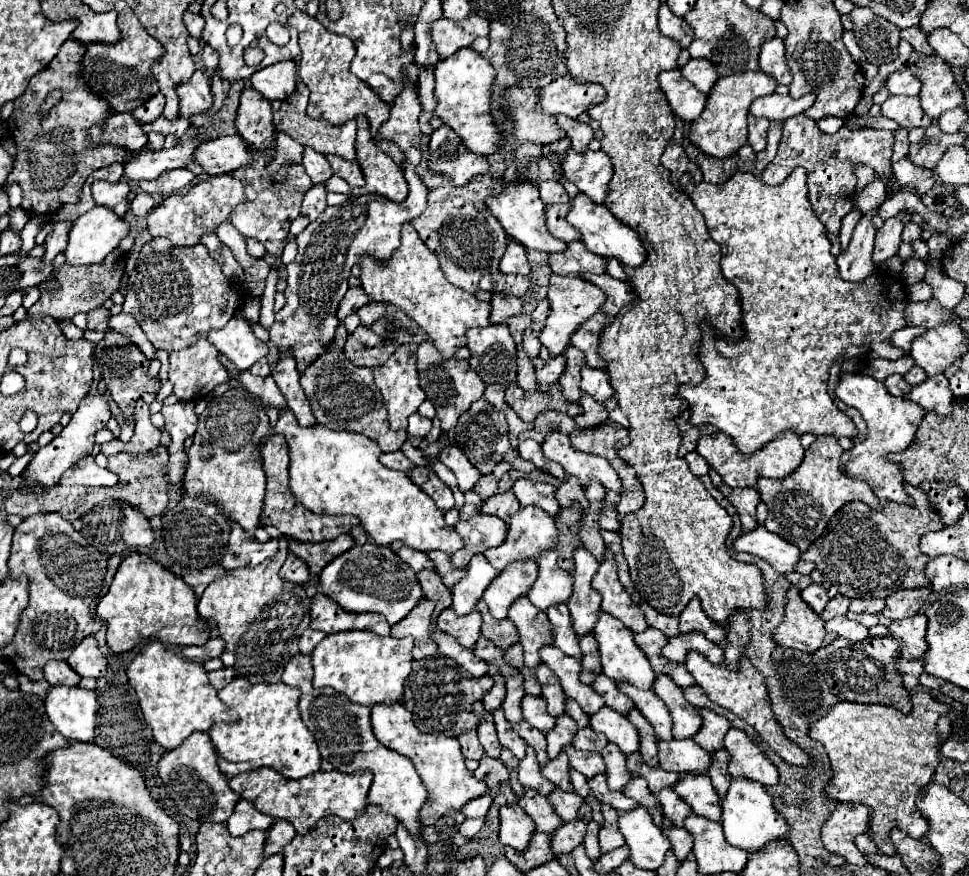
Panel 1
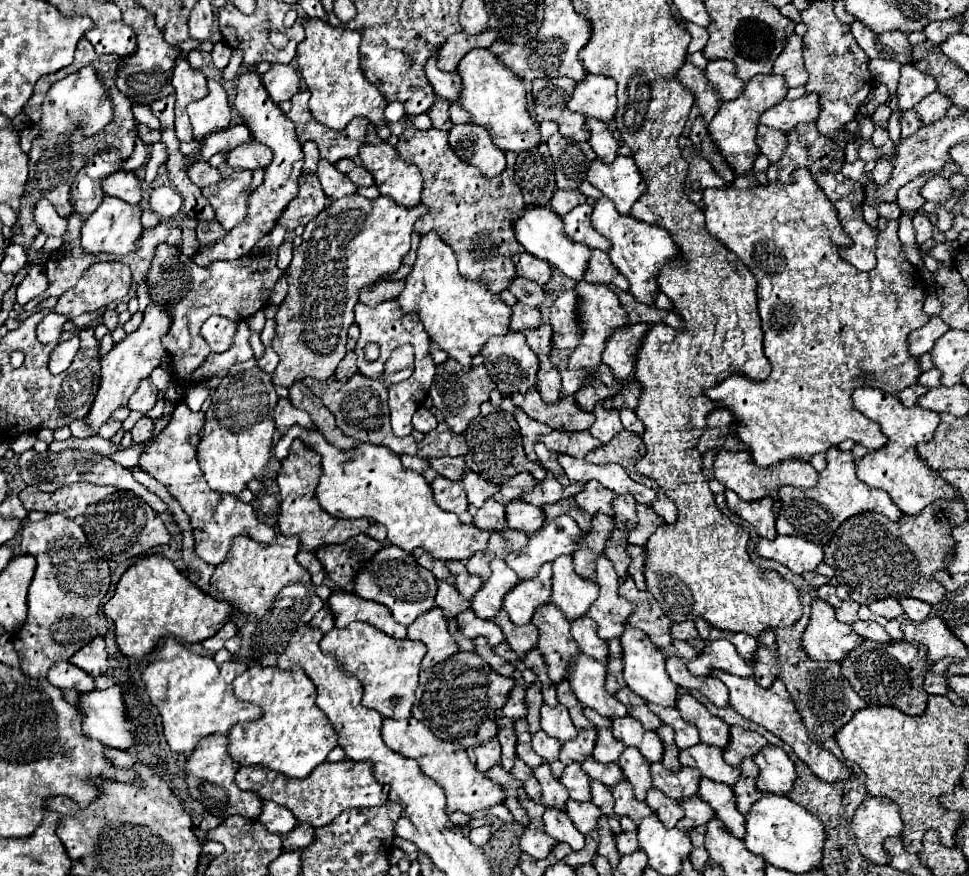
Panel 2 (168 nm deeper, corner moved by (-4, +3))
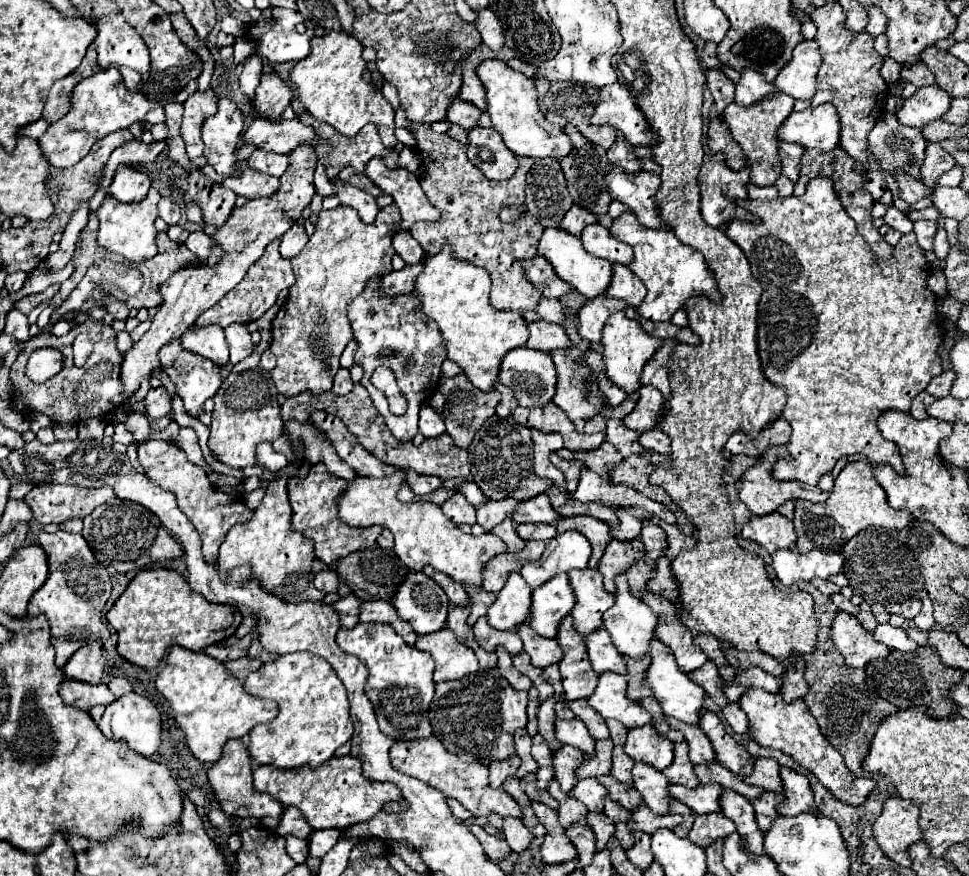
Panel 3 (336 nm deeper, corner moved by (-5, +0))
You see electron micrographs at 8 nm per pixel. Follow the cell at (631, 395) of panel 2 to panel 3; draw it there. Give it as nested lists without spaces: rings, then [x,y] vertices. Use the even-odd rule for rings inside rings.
[[[651,385],[641,387],[641,399],[633,413],[629,413],[623,423],[635,431],[651,431],[661,423],[661,415],[665,415],[665,397]]]

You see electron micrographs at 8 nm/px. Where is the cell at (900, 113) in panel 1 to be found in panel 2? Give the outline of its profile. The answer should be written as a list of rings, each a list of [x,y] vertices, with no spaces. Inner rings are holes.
[[[932,92],[930,96],[922,98],[922,100],[914,106],[914,112],[918,114],[918,118],[920,118],[924,124],[930,124],[930,122],[936,122],[936,120],[944,118],[948,108],[950,108],[948,98],[946,98],[946,96],[940,96],[940,92]]]

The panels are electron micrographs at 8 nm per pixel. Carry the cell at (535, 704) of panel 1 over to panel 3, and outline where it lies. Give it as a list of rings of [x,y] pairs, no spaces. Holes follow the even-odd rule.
[[[557,719],[557,721],[555,721],[555,735],[557,735],[557,739],[559,739],[561,743],[573,745],[573,747],[581,749],[587,757],[593,757],[595,739],[589,735],[585,723],[581,723],[579,719],[573,719],[573,721]]]

